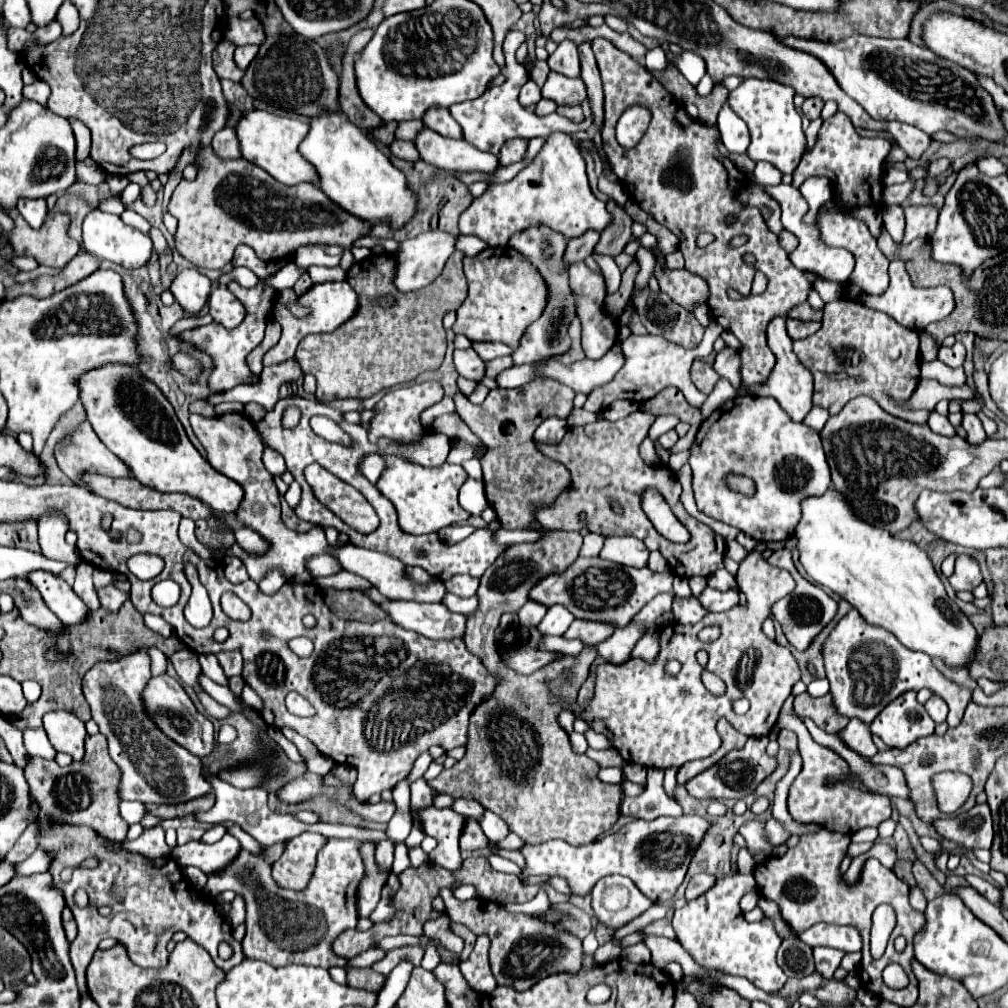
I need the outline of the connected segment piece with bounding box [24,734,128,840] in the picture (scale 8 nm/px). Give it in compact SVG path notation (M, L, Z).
M102 734L86 736L86 754L80 762L72 762L66 768L60 768L54 760L30 758L24 768L24 776L28 778L30 792L34 802L40 808L40 820L54 818L58 822L68 824L84 824L94 828L98 834L124 840L128 832L128 824L122 820L118 804L120 804L120 768L112 762L108 754L108 744Z

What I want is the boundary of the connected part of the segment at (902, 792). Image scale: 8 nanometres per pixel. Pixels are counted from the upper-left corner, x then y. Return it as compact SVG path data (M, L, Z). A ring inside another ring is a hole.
M804 720L804 724L806 724L810 736L814 738L814 742L818 742L818 744L834 750L838 756L842 756L850 764L850 770L860 778L860 782L866 788L908 800L908 784L904 782L904 774L900 774L900 770L896 770L896 766L886 766L886 764L872 766L872 762L868 758L860 758L860 754L852 752L850 746L844 746L844 742L840 742L840 736L828 734L828 732L816 728L812 720Z

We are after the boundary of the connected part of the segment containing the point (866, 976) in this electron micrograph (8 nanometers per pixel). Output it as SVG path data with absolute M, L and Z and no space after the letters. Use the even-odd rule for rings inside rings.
M822 828L816 834L806 834L800 836L798 846L790 848L784 856L780 858L768 858L762 864L754 868L754 878L758 884L758 892L764 894L766 898L778 902L782 910L782 918L790 924L790 928L798 934L814 926L816 922L832 922L832 924L848 924L858 928L862 936L862 962L860 962L860 980L862 988L868 992L876 994L882 1000L894 1002L898 1006L912 1006L918 998L918 982L916 976L910 970L910 960L914 958L912 950L912 936L922 928L924 924L924 914L914 912L908 904L908 884L904 884L892 870L884 868L878 860L868 858L864 862L864 868L860 872L860 878L854 884L848 884L840 872L840 862L846 856L850 836L844 836L840 832L830 832ZM880 904L890 904L896 912L896 928L890 936L888 948L880 960L872 960L870 956L870 926L872 926L872 912ZM896 936L906 938L906 948L904 952L896 952L894 948L894 938ZM898 962L906 974L910 976L910 984L904 990L892 990L882 982L882 970L886 964Z

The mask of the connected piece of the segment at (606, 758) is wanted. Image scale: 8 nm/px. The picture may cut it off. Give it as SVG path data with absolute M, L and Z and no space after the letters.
M588 748L586 754L592 758L592 760L598 760L598 764L602 764L602 768L606 766L624 766L624 758L616 749L607 750L594 750L594 748Z

